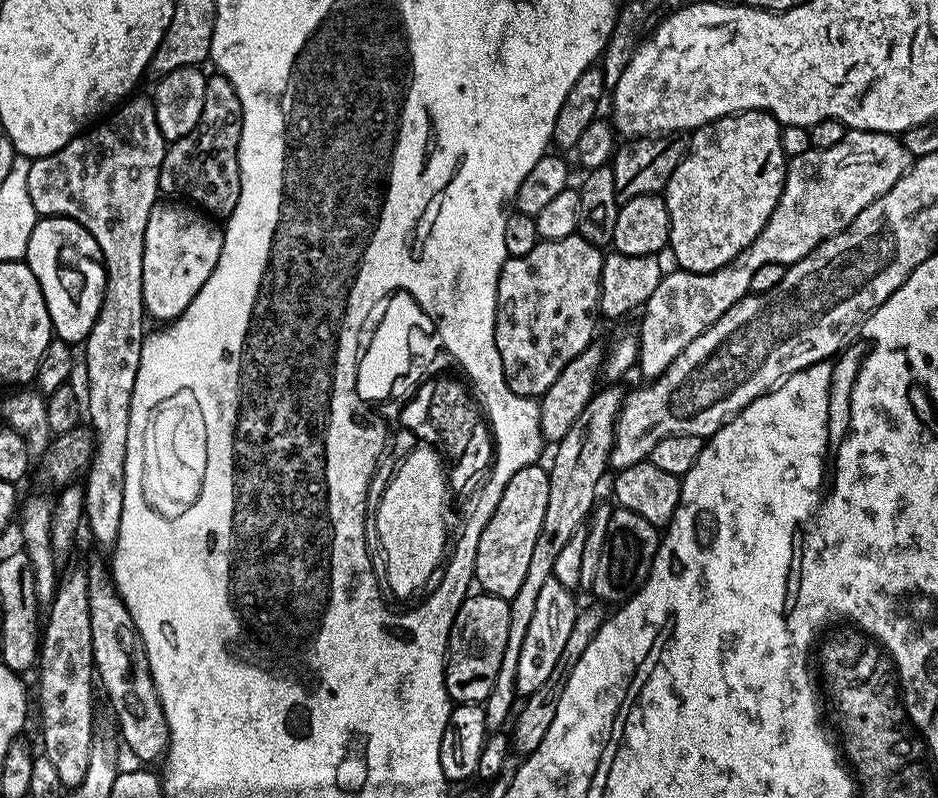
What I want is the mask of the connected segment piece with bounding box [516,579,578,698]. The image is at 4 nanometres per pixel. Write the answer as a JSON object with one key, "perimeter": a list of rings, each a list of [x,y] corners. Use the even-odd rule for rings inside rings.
{"perimeter":[[[547,580],[538,593],[538,603],[534,606],[534,618],[530,618],[530,626],[526,629],[526,638],[522,641],[522,651],[518,654],[518,674],[516,690],[521,697],[527,698],[531,692],[538,690],[546,678],[558,666],[558,658],[562,658],[562,649],[566,646],[566,638],[570,638],[570,630],[574,630],[574,618],[578,611],[578,603],[573,589],[562,586],[557,580]]]}

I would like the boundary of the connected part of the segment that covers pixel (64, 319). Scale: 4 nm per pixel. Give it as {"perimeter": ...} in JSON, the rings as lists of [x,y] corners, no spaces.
{"perimeter":[[[46,216],[37,219],[30,234],[26,263],[40,283],[55,339],[73,346],[83,345],[98,318],[106,286],[98,242],[78,222],[65,216]]]}

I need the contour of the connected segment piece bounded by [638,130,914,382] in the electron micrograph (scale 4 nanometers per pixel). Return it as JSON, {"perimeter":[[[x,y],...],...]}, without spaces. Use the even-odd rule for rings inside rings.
{"perimeter":[[[855,130],[845,131],[838,146],[812,147],[806,150],[806,154],[791,157],[786,164],[784,189],[778,198],[778,206],[774,206],[774,214],[770,214],[762,234],[758,234],[758,238],[754,238],[754,242],[750,242],[746,250],[742,250],[729,264],[713,272],[698,274],[672,270],[669,276],[668,273],[661,275],[658,290],[654,290],[654,294],[650,294],[650,298],[644,303],[642,309],[644,317],[640,320],[640,328],[638,327],[640,341],[638,372],[645,376],[643,379],[648,382],[657,380],[670,366],[670,362],[674,362],[674,358],[678,358],[678,354],[682,354],[682,350],[686,350],[686,346],[690,346],[690,342],[698,338],[698,334],[714,326],[714,322],[718,322],[718,318],[722,318],[722,314],[726,314],[726,310],[730,310],[734,302],[749,295],[750,278],[754,278],[754,273],[761,266],[767,264],[787,266],[797,264],[802,258],[806,258],[806,254],[813,252],[819,244],[831,240],[833,236],[846,230],[846,226],[850,226],[850,222],[854,222],[854,218],[858,218],[858,214],[862,214],[866,206],[882,198],[882,194],[886,194],[886,190],[890,190],[890,186],[898,182],[898,178],[906,175],[913,163],[914,157],[904,149],[903,143],[895,135]]]}

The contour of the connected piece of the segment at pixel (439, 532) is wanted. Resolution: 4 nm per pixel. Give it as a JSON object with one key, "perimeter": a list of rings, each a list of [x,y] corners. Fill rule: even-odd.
{"perimeter":[[[424,442],[409,451],[413,452],[397,466],[396,474],[389,480],[380,496],[380,505],[376,504],[374,508],[374,536],[380,539],[380,548],[384,551],[382,576],[386,581],[387,591],[389,588],[396,596],[412,596],[432,575],[433,579],[445,559],[446,545],[449,543],[448,524],[444,521],[444,499],[448,496],[448,484],[444,481],[445,461],[441,453],[430,445],[431,443]]]}

